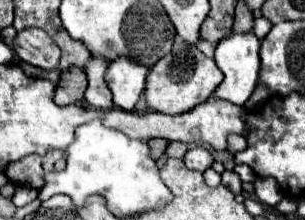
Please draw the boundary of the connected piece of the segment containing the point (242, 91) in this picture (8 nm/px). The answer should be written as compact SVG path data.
M253 32L229 34L215 48L215 62L225 80L215 90L215 98L243 106L259 80L259 40Z

